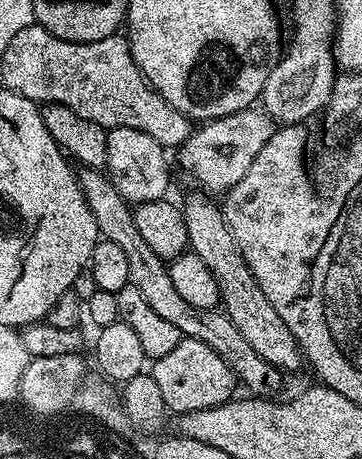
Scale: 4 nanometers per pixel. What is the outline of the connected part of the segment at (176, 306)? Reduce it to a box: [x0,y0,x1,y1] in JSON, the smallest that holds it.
[77,168,283,398]

